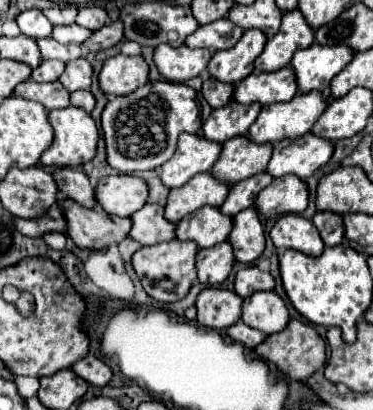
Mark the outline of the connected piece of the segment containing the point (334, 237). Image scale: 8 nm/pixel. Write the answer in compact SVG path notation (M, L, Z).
M317 211L313 217L315 227L321 233L321 239L327 247L339 245L343 241L343 217L329 211Z

